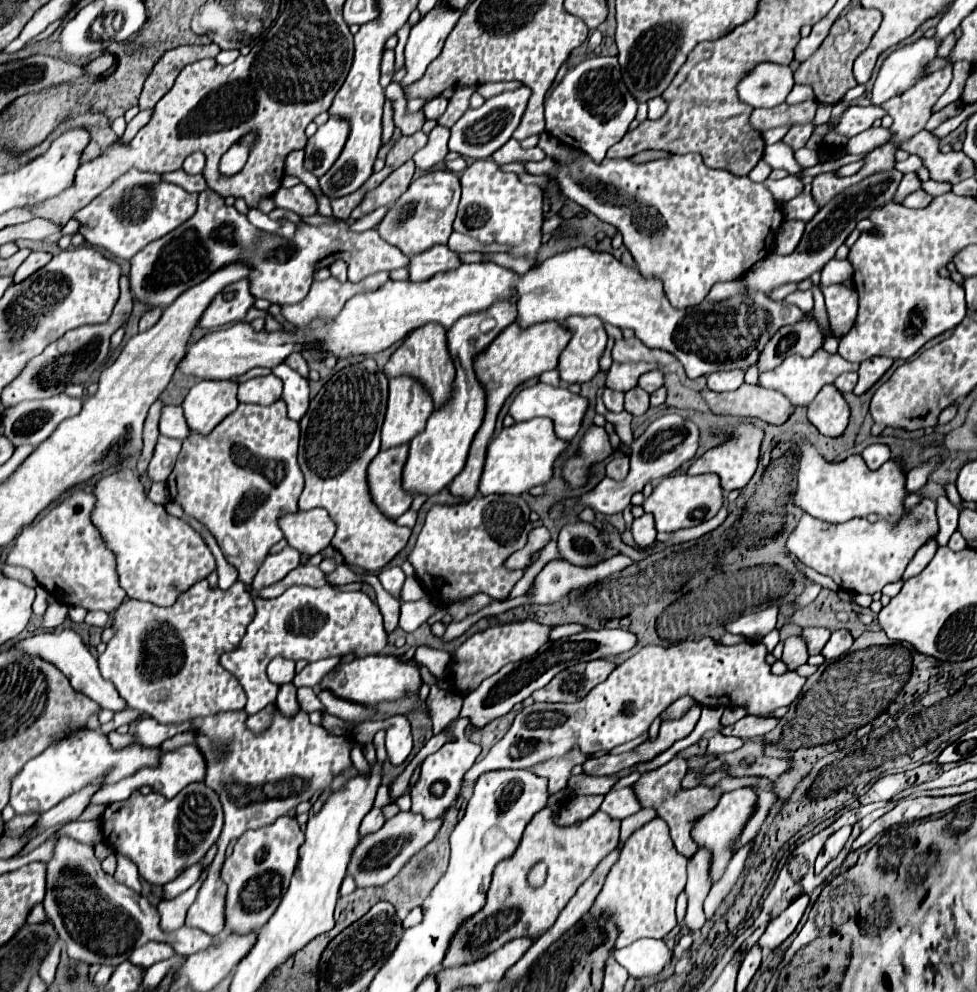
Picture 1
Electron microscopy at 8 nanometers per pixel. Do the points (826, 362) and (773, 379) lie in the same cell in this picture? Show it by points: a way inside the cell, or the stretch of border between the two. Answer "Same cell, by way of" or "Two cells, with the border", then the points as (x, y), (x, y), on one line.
Same cell, by way of (800, 374)

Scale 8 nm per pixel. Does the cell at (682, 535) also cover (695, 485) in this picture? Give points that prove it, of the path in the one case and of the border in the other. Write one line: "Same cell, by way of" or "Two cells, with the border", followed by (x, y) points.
Two cells, with the border (658, 532), (675, 532), (682, 528), (699, 525), (703, 521), (714, 518), (724, 506)

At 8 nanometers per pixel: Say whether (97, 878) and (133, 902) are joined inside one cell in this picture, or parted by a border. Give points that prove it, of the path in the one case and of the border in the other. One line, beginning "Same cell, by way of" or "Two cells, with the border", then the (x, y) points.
Same cell, by way of (130, 903)

